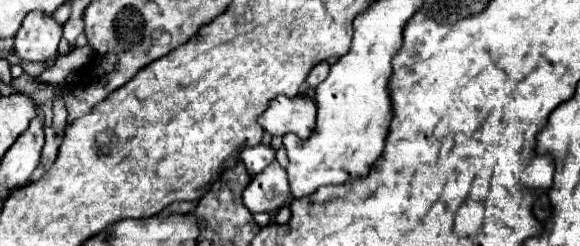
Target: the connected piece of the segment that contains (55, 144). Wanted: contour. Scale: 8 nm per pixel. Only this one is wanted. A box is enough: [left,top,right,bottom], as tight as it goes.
[26,128,62,184]

